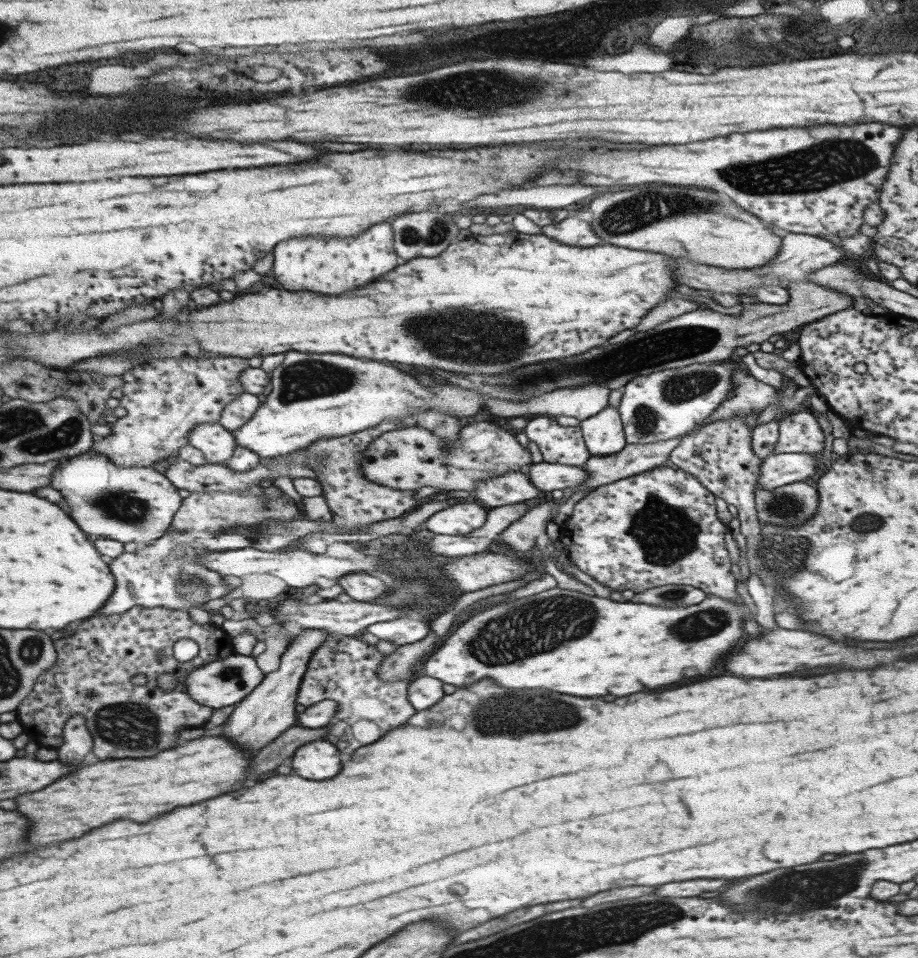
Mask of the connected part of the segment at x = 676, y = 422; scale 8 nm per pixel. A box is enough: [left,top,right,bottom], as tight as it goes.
[619,360,738,444]

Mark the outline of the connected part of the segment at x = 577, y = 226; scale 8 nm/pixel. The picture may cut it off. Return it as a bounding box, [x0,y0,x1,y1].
[542,216,603,248]

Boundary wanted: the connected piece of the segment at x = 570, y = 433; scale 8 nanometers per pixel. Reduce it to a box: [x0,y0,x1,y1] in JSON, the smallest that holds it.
[523,416,590,466]

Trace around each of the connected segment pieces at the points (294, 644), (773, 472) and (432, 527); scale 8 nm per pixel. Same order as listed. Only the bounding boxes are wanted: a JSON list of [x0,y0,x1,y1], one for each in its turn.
[[222,629,330,752],[755,453,817,490],[421,502,487,535]]

